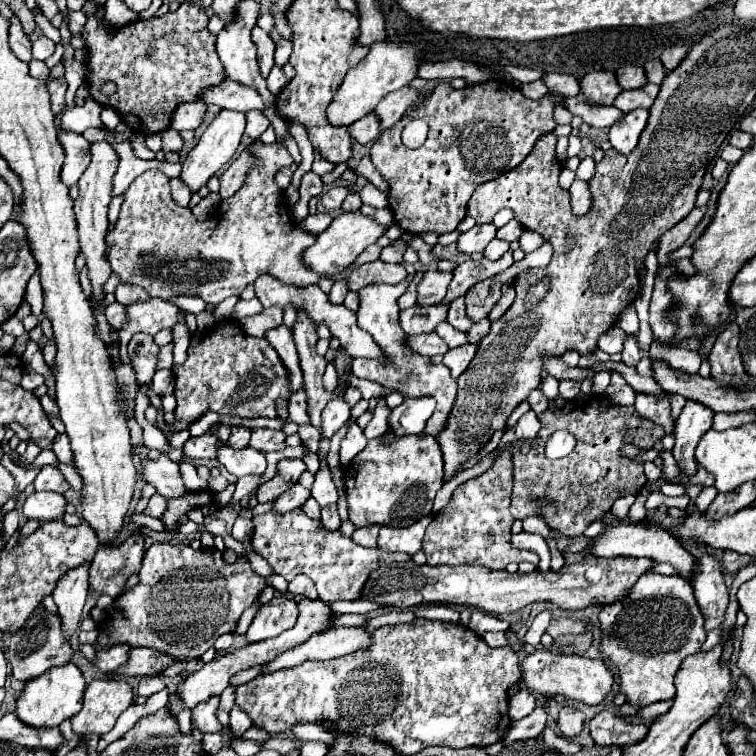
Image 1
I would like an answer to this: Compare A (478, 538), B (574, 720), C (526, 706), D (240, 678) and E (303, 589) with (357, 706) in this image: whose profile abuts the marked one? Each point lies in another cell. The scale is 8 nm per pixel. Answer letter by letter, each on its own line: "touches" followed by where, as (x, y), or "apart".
A: apart
B: apart
C: touches (508, 708)
D: touches (250, 680)
E: apart

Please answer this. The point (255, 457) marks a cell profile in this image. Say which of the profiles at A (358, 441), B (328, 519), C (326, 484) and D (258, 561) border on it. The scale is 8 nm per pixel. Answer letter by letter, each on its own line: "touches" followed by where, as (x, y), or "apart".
A: apart
B: apart
C: apart
D: apart

